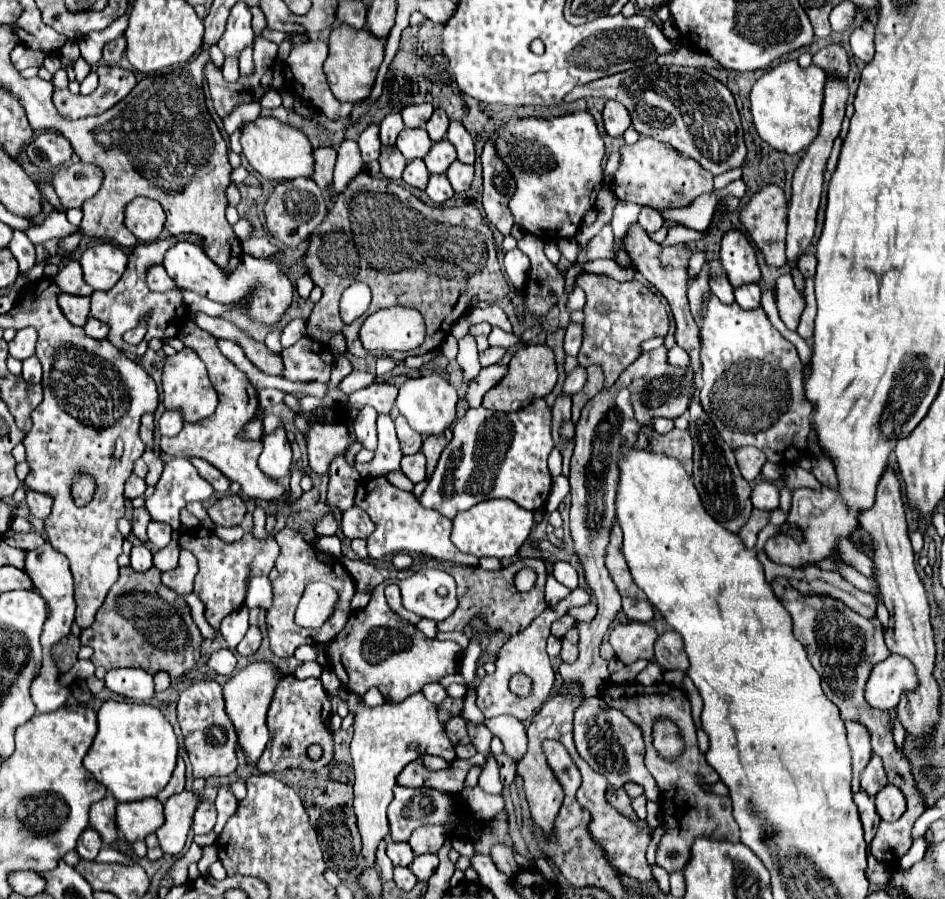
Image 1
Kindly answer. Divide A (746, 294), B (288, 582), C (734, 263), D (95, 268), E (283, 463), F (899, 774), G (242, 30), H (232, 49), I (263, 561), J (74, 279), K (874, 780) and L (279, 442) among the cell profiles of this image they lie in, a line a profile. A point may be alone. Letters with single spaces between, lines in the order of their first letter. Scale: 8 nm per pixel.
A
B
C
D
E L
F
G H
I
J
K

